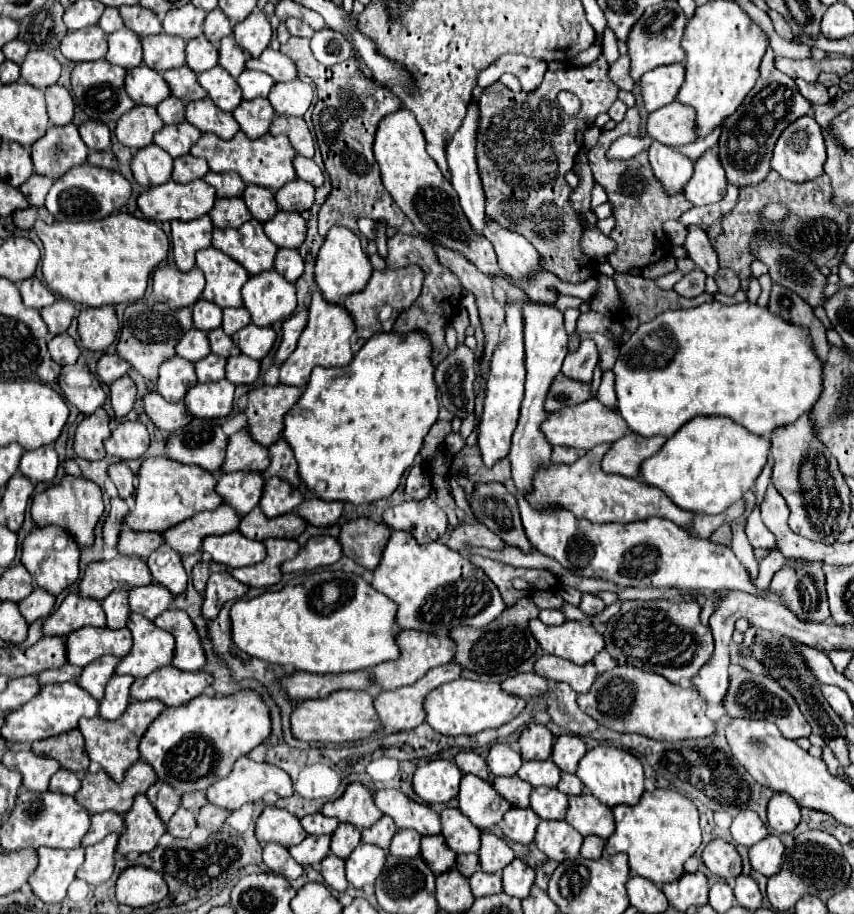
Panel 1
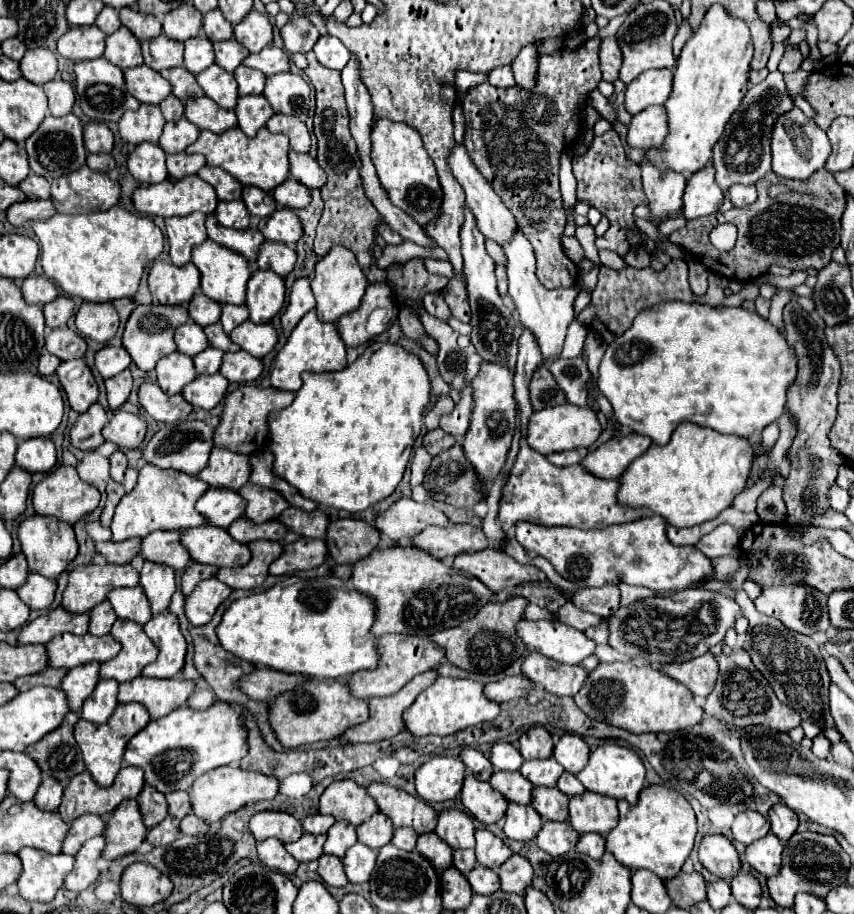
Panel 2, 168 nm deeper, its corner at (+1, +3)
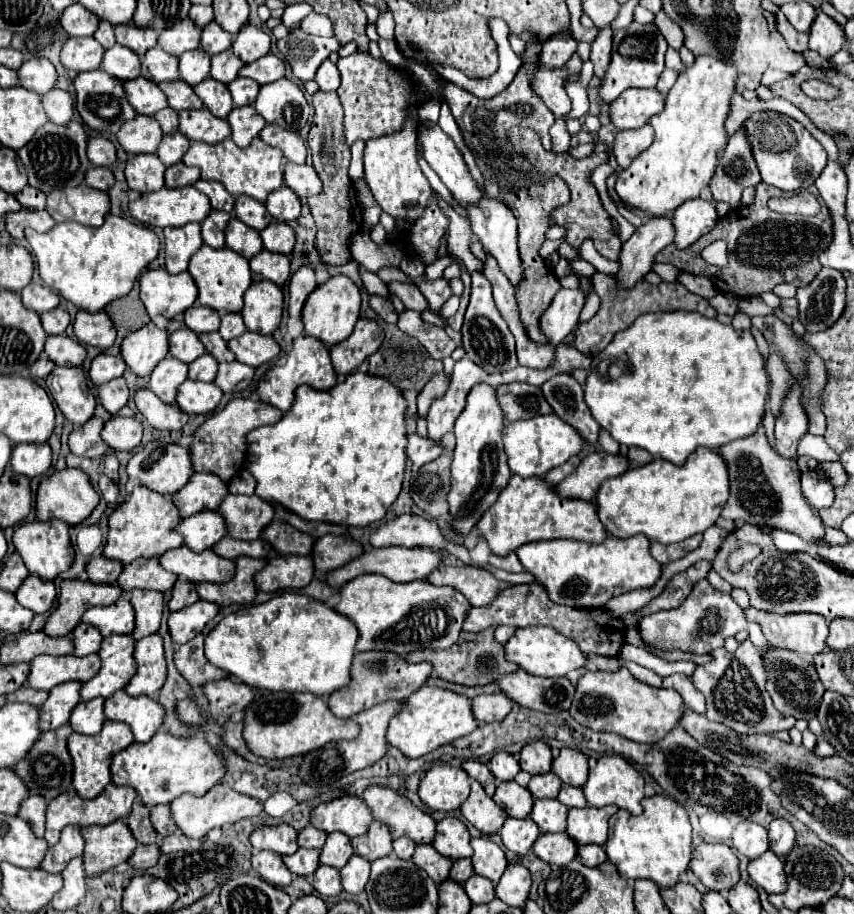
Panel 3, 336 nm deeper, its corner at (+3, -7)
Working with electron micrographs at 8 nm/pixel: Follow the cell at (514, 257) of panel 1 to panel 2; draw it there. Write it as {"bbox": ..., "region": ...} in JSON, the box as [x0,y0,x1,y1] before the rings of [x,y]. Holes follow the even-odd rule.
{"bbox":[449,146,517,244],"region":[[[455,146],[451,156],[449,156],[449,166],[451,166],[451,172],[453,176],[457,178],[457,182],[463,186],[465,190],[465,196],[467,196],[467,206],[471,208],[471,212],[475,214],[477,218],[477,228],[485,234],[485,238],[491,238],[495,240],[497,244],[507,244],[507,240],[511,240],[511,236],[515,236],[517,232],[517,224],[515,224],[515,218],[511,216],[511,212],[507,212],[505,204],[501,202],[501,198],[493,192],[493,188],[489,186],[487,180],[483,180],[483,176],[479,174],[479,170],[475,168],[475,164],[471,162],[471,158],[467,156],[467,150],[465,146]]]}

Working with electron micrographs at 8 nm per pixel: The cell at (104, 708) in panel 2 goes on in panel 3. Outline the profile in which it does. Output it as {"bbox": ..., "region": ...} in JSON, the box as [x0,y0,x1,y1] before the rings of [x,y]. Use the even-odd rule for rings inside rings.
{"bbox":[69,698,105,736],"region":[[[93,698],[89,702],[79,702],[69,718],[69,726],[73,728],[73,732],[81,732],[87,736],[93,736],[97,732],[101,732],[101,726],[105,722],[103,716],[103,698]]]}

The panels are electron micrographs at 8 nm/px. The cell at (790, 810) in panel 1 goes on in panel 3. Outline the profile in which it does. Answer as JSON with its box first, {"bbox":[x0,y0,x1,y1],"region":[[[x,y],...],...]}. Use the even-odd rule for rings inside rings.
{"bbox":[769,818,795,860],"region":[[[783,818],[773,820],[771,826],[769,826],[769,848],[781,860],[785,860],[789,856],[789,852],[793,850],[793,846],[795,846],[795,830],[793,830],[793,826]]]}

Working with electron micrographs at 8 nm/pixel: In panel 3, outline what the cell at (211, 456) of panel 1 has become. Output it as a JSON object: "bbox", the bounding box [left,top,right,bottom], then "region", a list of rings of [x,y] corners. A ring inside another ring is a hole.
{"bbox":[127,442,191,496],"region":[[[149,442],[127,464],[129,478],[137,478],[141,486],[163,496],[173,496],[181,490],[191,474],[189,450],[165,442]]]}

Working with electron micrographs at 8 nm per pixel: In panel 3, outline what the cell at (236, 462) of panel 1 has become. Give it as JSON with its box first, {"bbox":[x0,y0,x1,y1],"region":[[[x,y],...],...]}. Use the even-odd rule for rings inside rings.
{"bbox":[171,472,229,518],"region":[[[195,472],[193,478],[171,498],[181,518],[189,518],[201,510],[215,510],[229,494],[227,484],[215,474]]]}

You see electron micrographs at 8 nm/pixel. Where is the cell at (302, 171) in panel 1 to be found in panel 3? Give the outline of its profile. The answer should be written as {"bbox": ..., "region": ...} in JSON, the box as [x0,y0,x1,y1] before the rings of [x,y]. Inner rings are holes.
{"bbox":[283,162,321,198],"region":[[[287,162],[283,180],[285,180],[285,186],[289,186],[299,198],[309,198],[321,192],[321,180],[317,172],[307,164],[299,166],[299,164]]]}

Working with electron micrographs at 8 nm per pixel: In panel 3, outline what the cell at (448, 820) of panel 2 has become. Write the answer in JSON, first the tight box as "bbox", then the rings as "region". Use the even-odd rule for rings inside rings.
{"bbox":[433,816,473,860],"region":[[[447,816],[441,822],[437,822],[437,834],[433,846],[439,850],[439,854],[451,860],[473,856],[473,850],[469,846],[469,830],[459,818]]]}

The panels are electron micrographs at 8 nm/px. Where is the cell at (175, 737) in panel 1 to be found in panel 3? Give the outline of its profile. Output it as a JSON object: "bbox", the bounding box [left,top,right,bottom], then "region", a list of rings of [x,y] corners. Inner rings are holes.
{"bbox":[111,722,225,808],"region":[[[209,722],[201,726],[191,738],[175,738],[167,732],[157,732],[149,742],[137,744],[133,742],[129,748],[121,750],[111,760],[111,782],[115,786],[131,786],[139,794],[141,802],[147,808],[157,804],[169,804],[177,796],[189,792],[195,796],[203,796],[211,786],[215,786],[223,774],[225,764],[219,758],[217,748],[211,746],[205,738],[205,730],[213,730],[223,734],[223,728],[217,722]]]}

